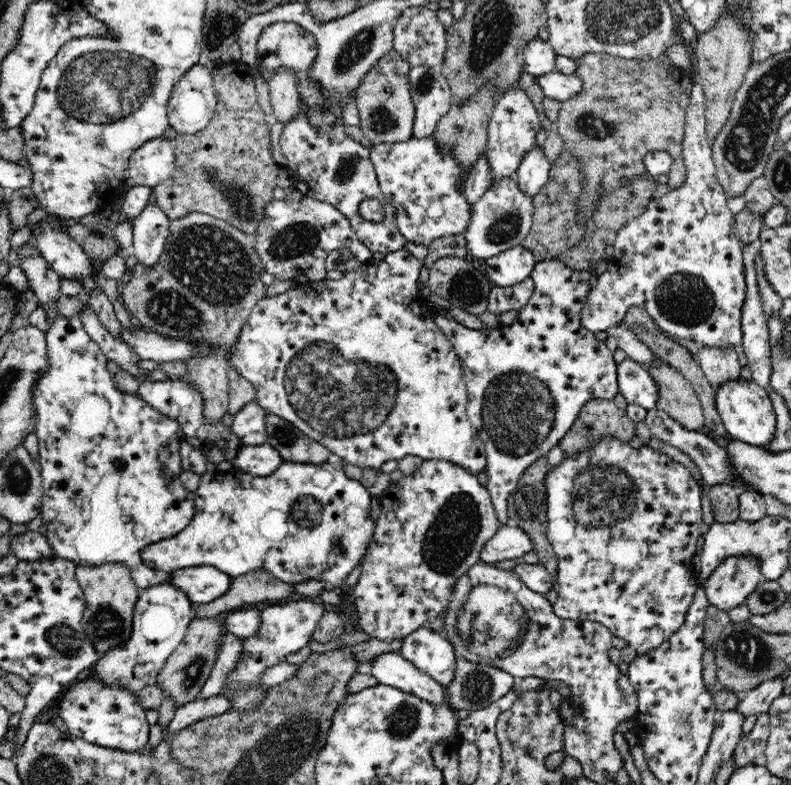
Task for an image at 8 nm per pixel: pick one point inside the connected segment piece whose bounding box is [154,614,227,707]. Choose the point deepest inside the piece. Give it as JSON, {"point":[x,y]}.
{"point":[182,678]}

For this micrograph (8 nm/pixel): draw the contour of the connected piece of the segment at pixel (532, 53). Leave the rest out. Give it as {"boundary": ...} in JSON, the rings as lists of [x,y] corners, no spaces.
{"boundary":[[[536,36],[526,44],[523,50],[523,70],[534,77],[555,72],[557,54],[549,40]]]}

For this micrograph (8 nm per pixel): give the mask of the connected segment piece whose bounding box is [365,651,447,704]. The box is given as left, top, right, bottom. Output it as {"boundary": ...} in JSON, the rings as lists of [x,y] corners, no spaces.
{"boundary":[[[386,652],[372,658],[365,668],[379,684],[398,688],[428,703],[447,702],[445,688],[432,677],[416,668],[399,652]]]}

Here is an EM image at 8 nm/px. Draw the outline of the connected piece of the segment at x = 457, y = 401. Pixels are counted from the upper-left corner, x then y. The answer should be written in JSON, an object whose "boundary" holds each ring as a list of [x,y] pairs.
{"boundary":[[[405,246],[388,252],[379,260],[371,258],[367,262],[356,266],[354,271],[344,273],[344,278],[338,280],[309,281],[302,285],[272,297],[264,297],[257,302],[248,317],[238,340],[233,344],[234,360],[231,366],[256,389],[256,401],[272,413],[289,423],[294,423],[296,428],[304,434],[325,446],[331,453],[339,456],[345,464],[354,464],[364,469],[380,471],[382,465],[388,460],[400,460],[405,456],[419,456],[425,460],[448,460],[457,464],[472,474],[478,474],[486,468],[487,454],[485,444],[478,436],[474,425],[468,420],[467,404],[468,389],[463,375],[462,365],[452,343],[436,324],[435,316],[426,299],[421,295],[418,287],[421,281],[421,268],[423,264]]]}

